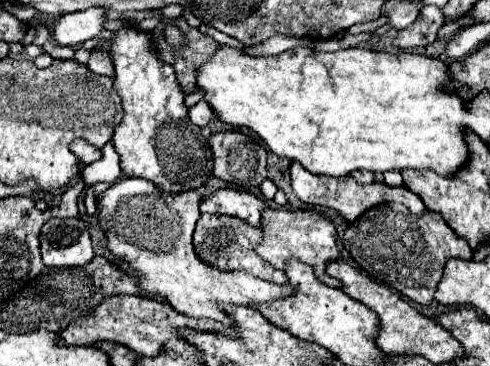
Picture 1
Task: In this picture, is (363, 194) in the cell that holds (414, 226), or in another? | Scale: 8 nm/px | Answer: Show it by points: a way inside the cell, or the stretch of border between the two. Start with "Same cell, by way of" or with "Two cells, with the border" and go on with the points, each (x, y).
Two cells, with the border (349, 223), (355, 222), (368, 208), (381, 203), (397, 202), (403, 204), (409, 208), (409, 211), (418, 216), (423, 215), (428, 210)

